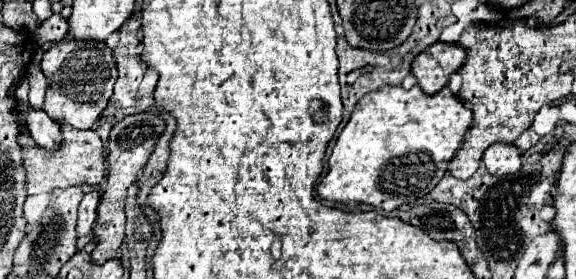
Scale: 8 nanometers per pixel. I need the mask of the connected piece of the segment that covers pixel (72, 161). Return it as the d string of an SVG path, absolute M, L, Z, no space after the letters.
M69 124L61 126L61 134L63 134L63 142L55 150L31 148L23 152L23 166L27 170L27 192L29 194L41 194L53 188L67 188L67 186L85 184L85 182L91 186L101 184L103 170L105 170L101 138L93 130L77 130Z

